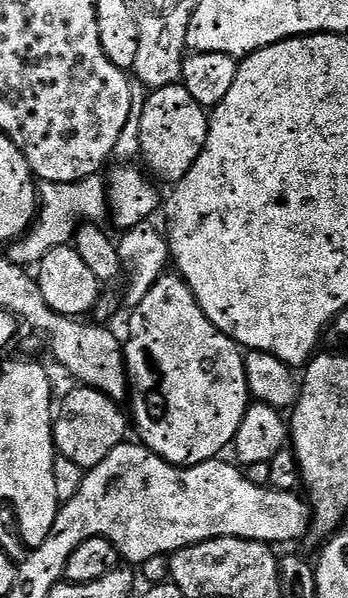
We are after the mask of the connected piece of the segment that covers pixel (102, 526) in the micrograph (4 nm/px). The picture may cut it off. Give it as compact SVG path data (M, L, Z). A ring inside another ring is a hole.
M140 442L115 446L115 450L111 450L103 462L99 462L99 466L86 471L79 486L79 494L60 505L55 526L51 526L51 534L47 534L43 546L28 553L30 556L25 560L26 570L41 580L60 581L65 575L67 558L75 554L75 546L96 536L110 540L122 561L138 566L156 556L165 558L180 548L189 548L192 544L202 544L224 536L238 536L244 540L258 540L270 546L278 546L308 533L311 508L302 497L302 501L297 497L296 491L281 492L278 488L256 485L247 480L244 471L236 463L233 464L228 464L225 458L218 458L190 468L179 468L159 458Z

